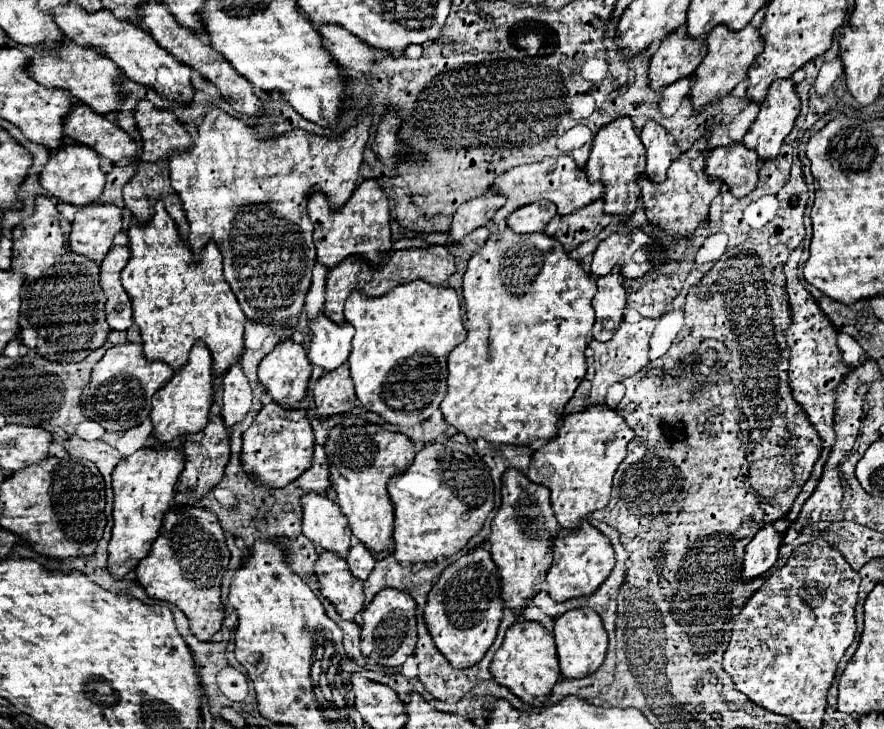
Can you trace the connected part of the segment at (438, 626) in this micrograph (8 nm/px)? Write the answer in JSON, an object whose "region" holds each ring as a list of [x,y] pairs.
{"region":[[[481,544],[441,572],[427,596],[425,624],[443,656],[455,668],[467,668],[477,664],[493,644],[503,608],[501,578],[487,546]]]}

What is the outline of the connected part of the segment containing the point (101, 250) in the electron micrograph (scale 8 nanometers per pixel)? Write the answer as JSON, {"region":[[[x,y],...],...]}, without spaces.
{"region":[[[113,204],[81,206],[69,234],[71,252],[101,262],[111,248],[113,236],[121,230],[121,208]]]}

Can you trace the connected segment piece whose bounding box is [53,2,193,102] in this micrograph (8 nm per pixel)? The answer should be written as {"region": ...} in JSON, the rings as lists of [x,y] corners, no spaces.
{"region":[[[73,2],[57,6],[53,10],[53,18],[67,38],[71,38],[79,46],[89,46],[109,56],[129,80],[143,84],[143,86],[151,86],[169,100],[189,102],[193,98],[191,68],[187,64],[181,64],[171,52],[165,52],[165,48],[161,48],[153,40],[153,36],[149,36],[149,32],[145,32],[141,26],[129,24],[127,20],[117,20],[113,12],[105,8],[97,12],[85,12],[85,8]]]}

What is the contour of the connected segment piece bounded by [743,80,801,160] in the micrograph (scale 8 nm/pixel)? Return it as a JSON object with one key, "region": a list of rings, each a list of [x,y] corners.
{"region":[[[775,80],[769,88],[769,94],[767,94],[765,102],[761,104],[761,110],[759,110],[755,122],[751,124],[749,132],[745,134],[743,144],[747,148],[757,150],[757,154],[763,160],[769,160],[769,158],[777,156],[785,136],[791,132],[791,128],[795,124],[795,118],[799,116],[799,110],[801,110],[801,100],[799,100],[799,94],[795,90],[795,82],[793,80]]]}

